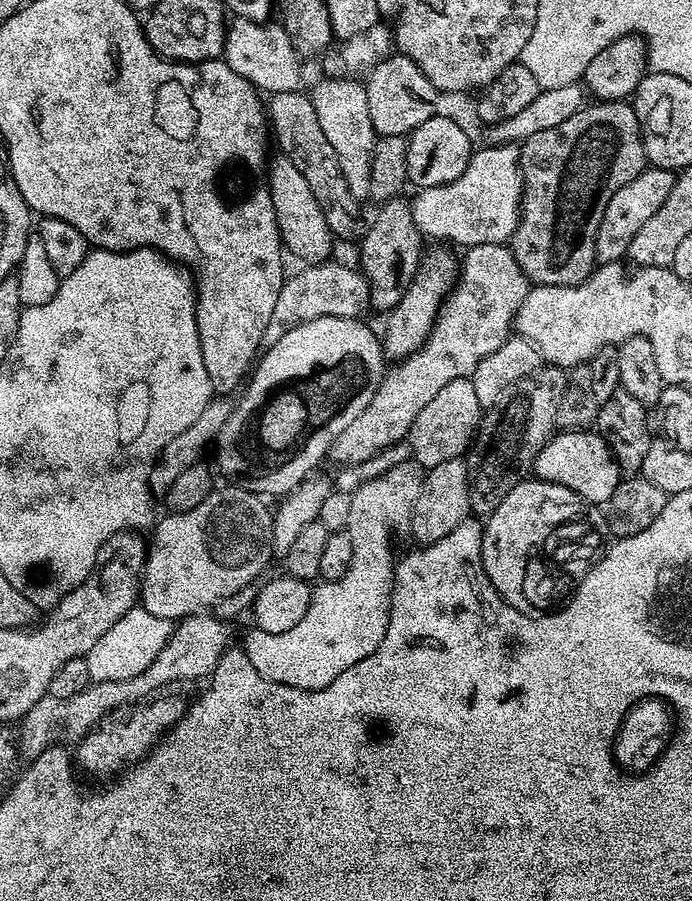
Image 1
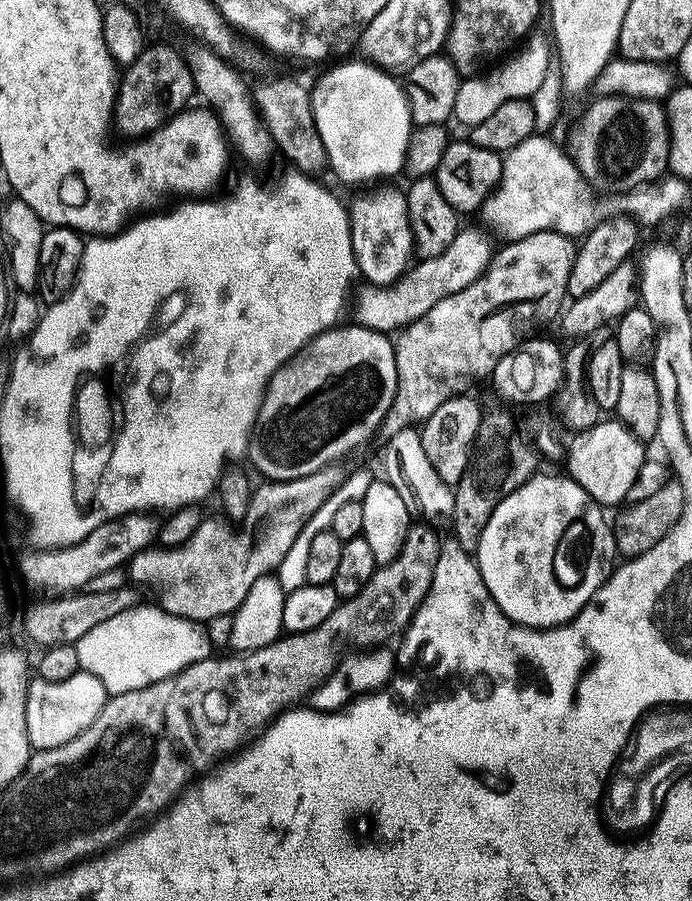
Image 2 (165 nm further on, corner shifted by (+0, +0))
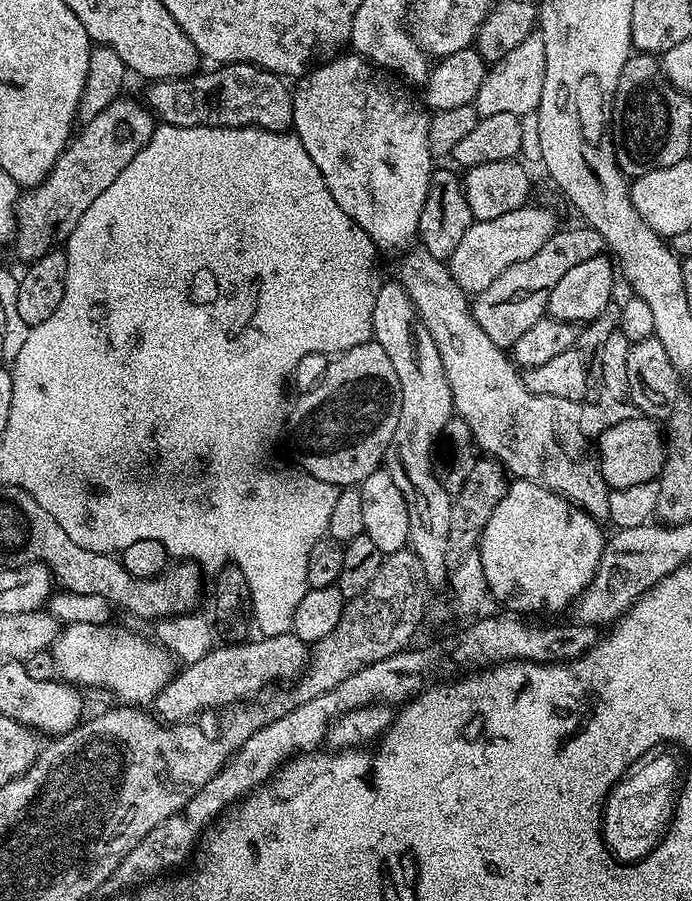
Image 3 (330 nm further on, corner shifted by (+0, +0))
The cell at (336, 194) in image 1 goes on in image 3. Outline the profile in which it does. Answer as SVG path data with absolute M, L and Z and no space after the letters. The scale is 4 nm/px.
M228 62L220 68L217 72L204 72L201 71L199 74L194 76L189 76L187 78L169 78L167 80L157 80L155 82L149 83L148 87L148 101L146 101L147 107L151 109L153 113L163 123L166 124L176 124L180 128L186 128L189 126L203 126L206 128L251 128L253 126L257 128L264 128L268 132L288 132L292 128L292 119L294 118L294 106L292 105L294 99L293 89L287 88L285 81L281 79L277 73L268 71L267 68L260 68L257 64L250 64L247 62Z

